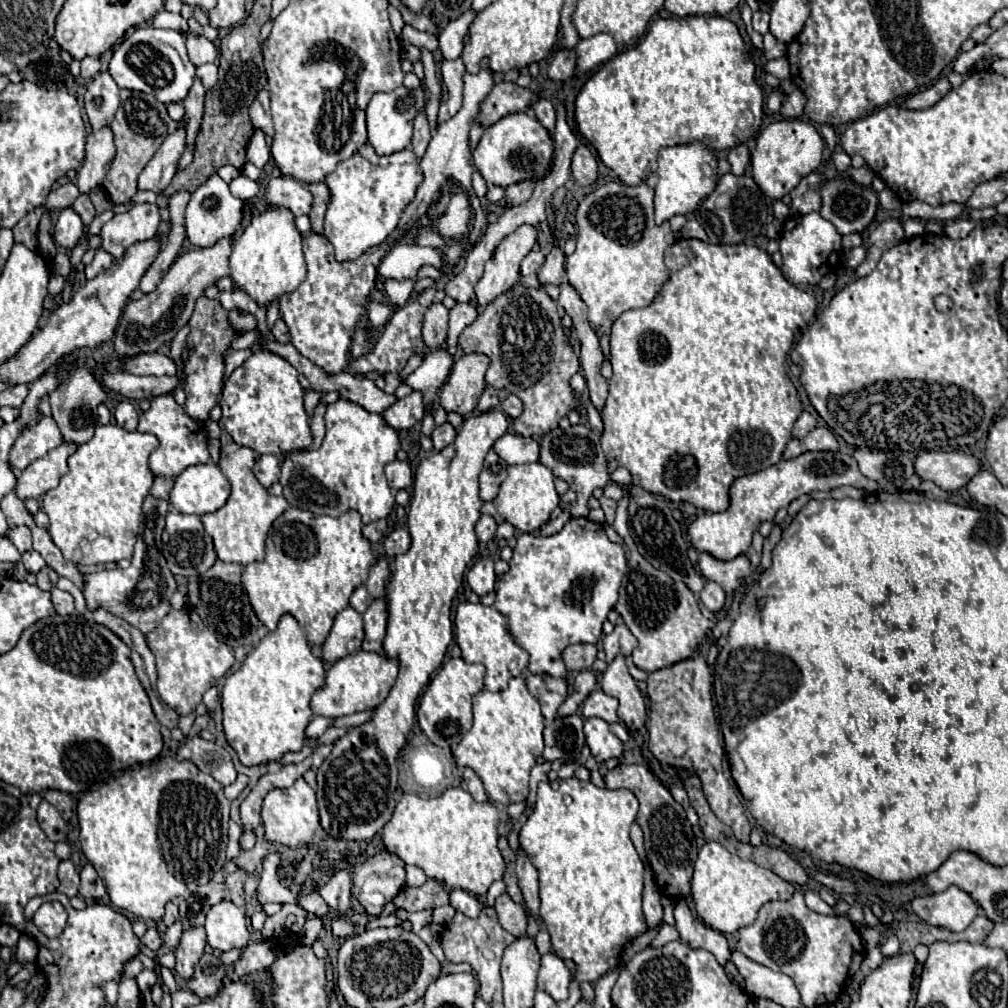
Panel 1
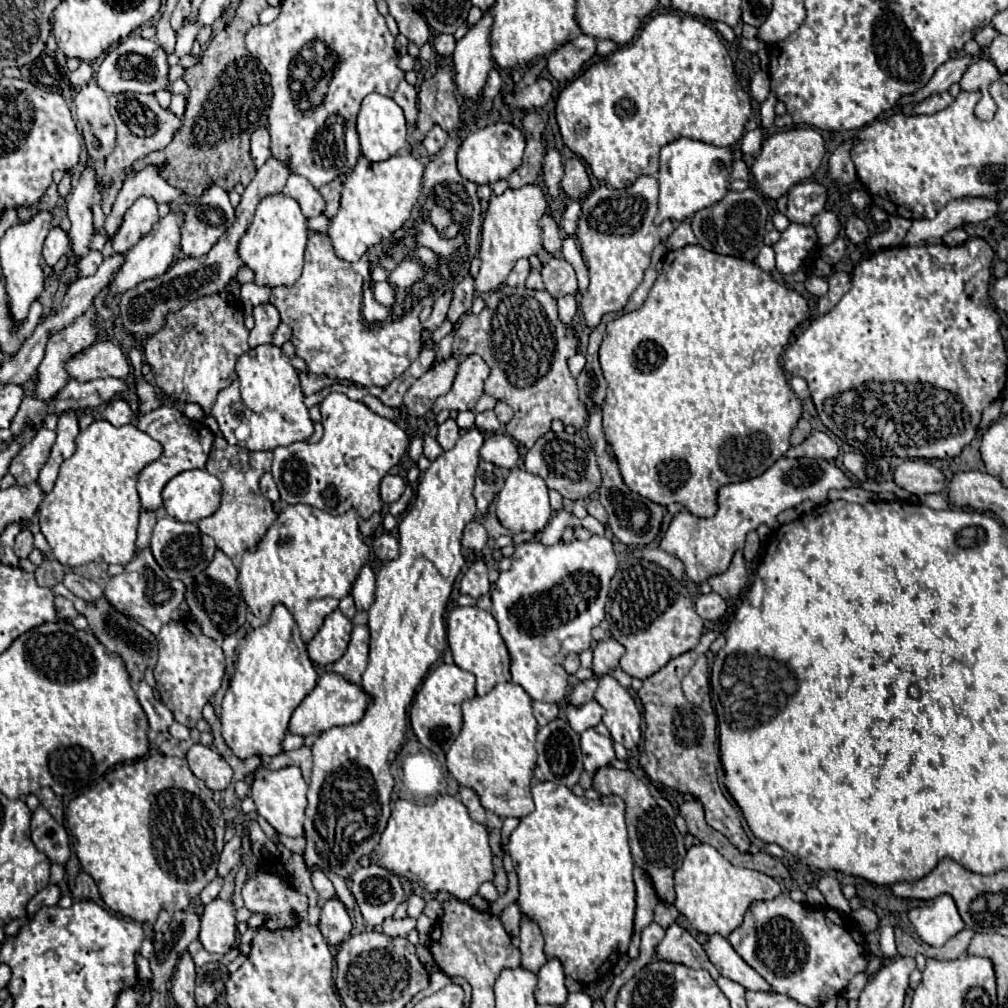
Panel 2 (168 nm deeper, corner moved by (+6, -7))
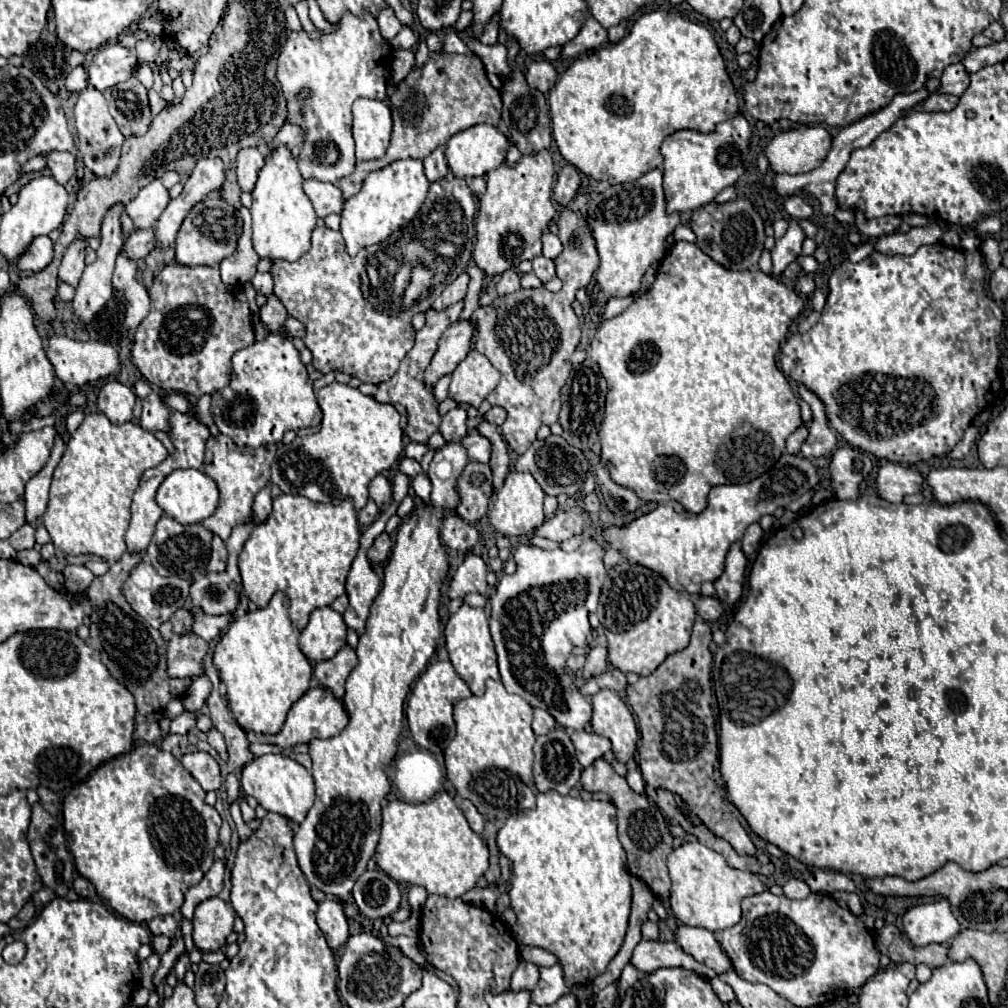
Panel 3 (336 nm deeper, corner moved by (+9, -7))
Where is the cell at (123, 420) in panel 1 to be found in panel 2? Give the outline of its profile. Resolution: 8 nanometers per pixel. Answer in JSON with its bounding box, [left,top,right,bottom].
[105,399,133,427]

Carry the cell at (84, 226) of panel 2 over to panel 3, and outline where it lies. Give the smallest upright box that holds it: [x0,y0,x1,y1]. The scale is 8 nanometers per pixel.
[58,239,88,287]

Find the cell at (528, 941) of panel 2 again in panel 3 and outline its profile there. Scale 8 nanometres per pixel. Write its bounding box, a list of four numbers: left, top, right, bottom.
[512,961,538,991]

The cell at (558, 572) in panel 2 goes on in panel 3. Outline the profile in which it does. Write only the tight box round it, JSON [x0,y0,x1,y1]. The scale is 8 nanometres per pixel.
[490,539,608,731]

